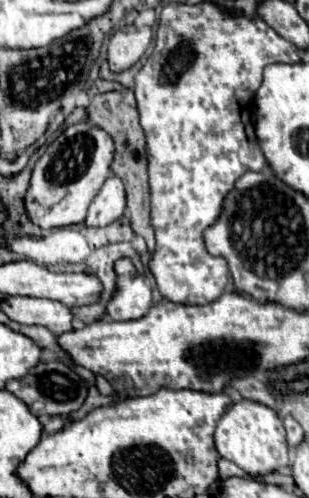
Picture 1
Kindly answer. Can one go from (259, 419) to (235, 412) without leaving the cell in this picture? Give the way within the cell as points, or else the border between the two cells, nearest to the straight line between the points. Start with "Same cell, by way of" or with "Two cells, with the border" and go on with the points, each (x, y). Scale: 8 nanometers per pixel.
Same cell, by way of (256, 409)

